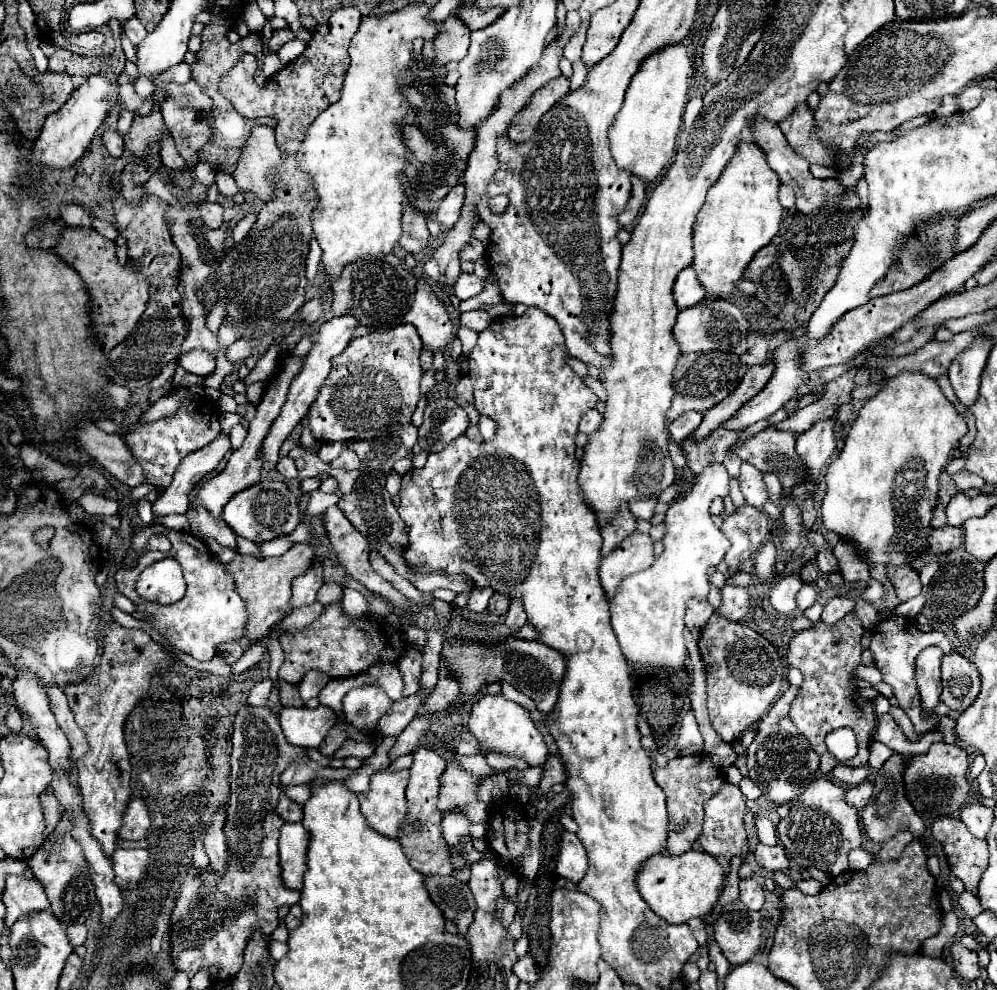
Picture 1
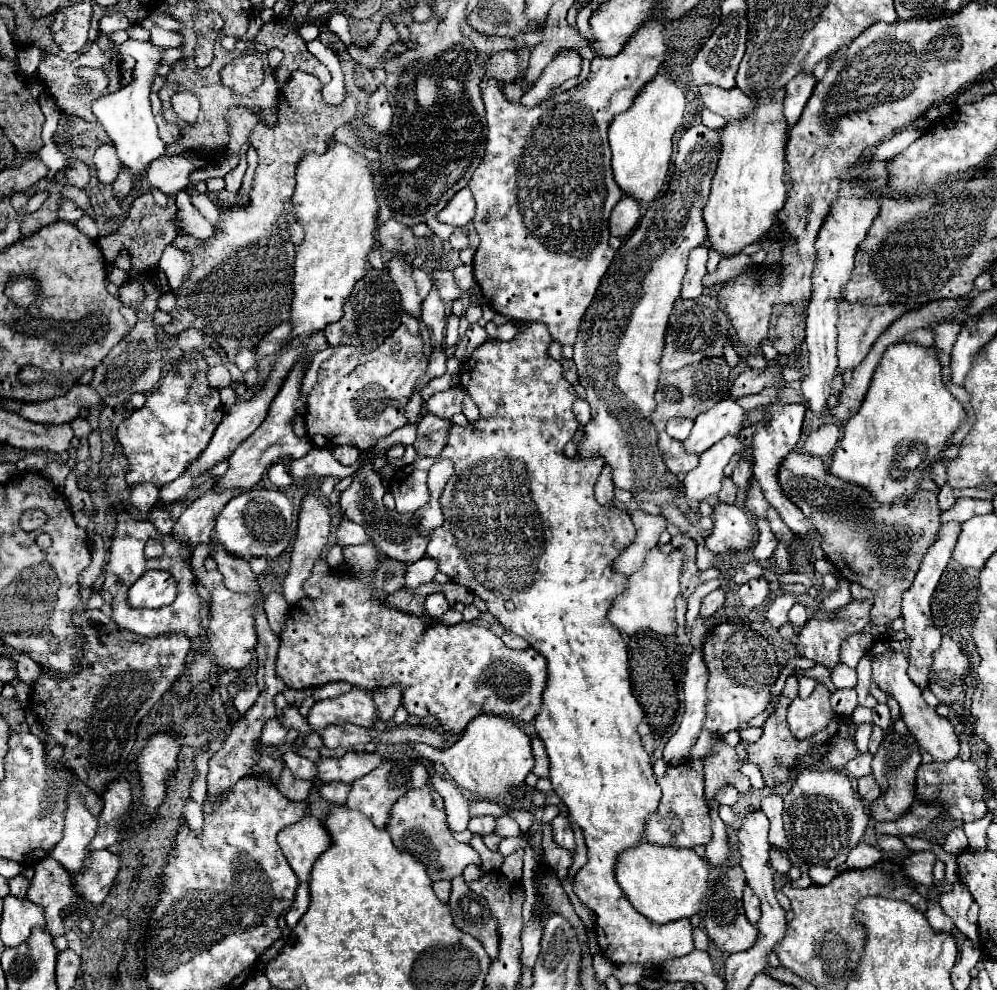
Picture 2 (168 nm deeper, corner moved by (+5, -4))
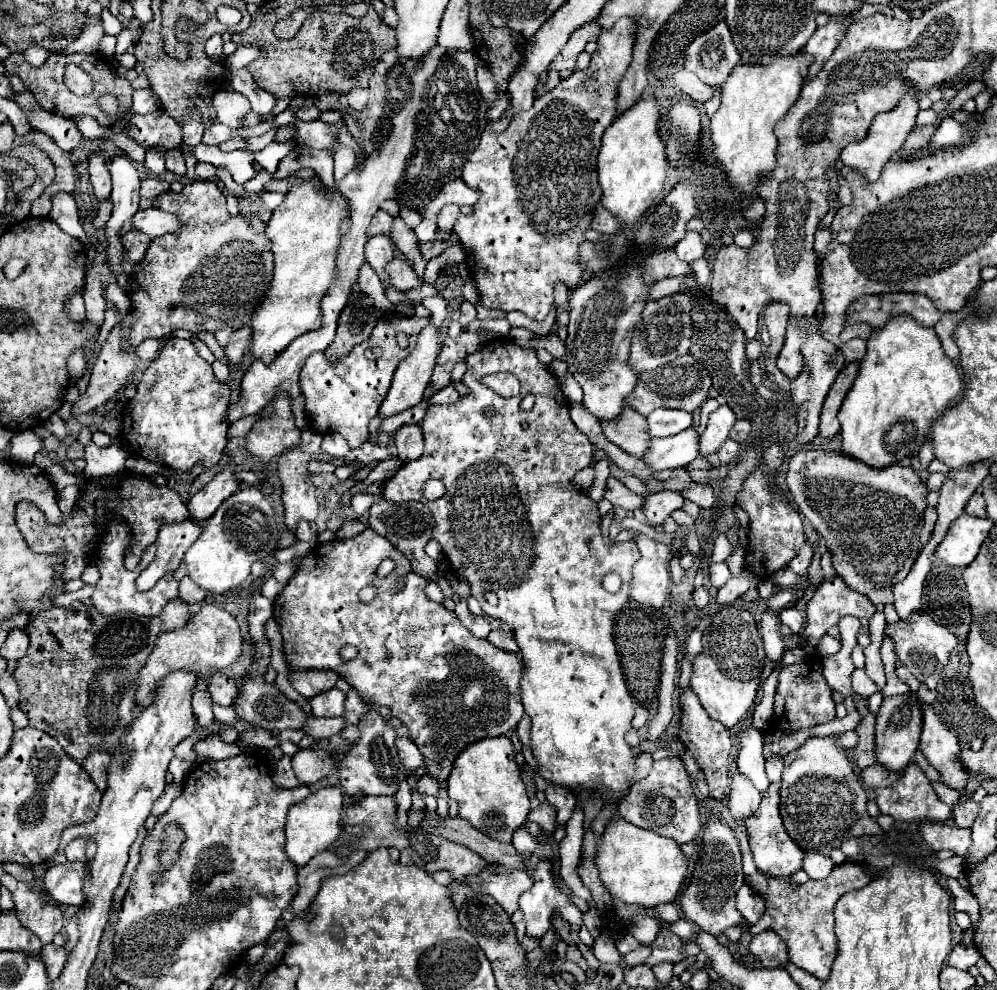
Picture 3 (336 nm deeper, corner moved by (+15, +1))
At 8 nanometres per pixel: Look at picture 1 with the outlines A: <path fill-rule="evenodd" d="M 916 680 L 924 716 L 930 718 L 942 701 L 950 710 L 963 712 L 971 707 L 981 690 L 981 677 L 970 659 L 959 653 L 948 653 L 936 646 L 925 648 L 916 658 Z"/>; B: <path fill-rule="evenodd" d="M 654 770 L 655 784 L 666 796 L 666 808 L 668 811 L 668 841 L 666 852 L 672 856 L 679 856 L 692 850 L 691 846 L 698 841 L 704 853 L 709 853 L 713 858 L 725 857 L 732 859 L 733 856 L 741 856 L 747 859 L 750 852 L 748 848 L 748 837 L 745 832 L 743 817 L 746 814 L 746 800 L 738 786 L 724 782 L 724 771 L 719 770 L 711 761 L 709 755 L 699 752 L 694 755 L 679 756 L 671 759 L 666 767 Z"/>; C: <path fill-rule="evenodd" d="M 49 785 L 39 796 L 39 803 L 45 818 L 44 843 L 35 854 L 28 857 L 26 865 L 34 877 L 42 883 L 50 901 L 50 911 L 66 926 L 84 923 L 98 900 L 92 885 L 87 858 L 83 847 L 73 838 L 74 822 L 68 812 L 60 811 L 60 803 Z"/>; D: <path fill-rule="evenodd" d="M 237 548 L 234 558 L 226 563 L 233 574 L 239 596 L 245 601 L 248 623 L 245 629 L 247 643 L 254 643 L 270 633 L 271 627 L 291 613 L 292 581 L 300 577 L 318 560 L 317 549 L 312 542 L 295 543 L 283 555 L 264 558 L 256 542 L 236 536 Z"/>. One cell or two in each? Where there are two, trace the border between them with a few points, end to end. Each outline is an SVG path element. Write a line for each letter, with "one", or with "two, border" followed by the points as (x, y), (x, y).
A: two, border (945, 653), (941, 658), (939, 667), (941, 677), (940, 700)
B: two, border (724, 782), (703, 805), (701, 830), (696, 840)
C: two, border (62, 813), (58, 823), (44, 841)
D: two, border (236, 552), (253, 554), (263, 558)

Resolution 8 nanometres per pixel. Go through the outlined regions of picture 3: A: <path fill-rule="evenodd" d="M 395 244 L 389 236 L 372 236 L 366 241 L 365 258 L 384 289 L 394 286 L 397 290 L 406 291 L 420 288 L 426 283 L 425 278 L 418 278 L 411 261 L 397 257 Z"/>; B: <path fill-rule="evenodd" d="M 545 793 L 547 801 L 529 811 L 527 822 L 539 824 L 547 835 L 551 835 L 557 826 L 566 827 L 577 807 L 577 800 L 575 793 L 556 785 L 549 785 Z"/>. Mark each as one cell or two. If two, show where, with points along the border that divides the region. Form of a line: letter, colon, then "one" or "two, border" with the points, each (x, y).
A: two, border (396, 257), (384, 269), (391, 285)
B: two, border (546, 801), (554, 809), (554, 821), (557, 825)

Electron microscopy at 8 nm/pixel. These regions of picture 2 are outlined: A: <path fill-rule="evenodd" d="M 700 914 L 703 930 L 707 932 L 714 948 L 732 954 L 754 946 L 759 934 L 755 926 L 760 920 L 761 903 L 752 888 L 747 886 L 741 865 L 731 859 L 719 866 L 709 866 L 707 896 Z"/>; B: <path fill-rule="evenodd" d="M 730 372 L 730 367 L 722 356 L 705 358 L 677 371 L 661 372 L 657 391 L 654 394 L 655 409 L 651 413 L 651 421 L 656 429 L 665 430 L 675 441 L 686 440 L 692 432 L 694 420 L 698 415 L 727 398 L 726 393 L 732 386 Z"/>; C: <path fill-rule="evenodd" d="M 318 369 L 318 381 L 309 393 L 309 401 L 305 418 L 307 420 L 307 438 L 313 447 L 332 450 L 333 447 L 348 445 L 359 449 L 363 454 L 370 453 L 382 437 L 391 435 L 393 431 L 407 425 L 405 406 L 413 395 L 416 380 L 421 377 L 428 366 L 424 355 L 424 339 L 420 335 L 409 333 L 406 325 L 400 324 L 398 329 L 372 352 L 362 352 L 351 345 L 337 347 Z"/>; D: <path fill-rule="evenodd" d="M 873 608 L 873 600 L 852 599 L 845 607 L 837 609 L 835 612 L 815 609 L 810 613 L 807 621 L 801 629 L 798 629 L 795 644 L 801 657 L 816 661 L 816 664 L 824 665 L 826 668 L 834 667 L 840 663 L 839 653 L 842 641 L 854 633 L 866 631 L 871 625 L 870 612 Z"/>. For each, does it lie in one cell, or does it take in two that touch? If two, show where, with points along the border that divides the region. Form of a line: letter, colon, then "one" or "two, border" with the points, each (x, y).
A: two, border (746, 885), (742, 892), (742, 906), (745, 916), (755, 925)
B: two, border (693, 420), (682, 416), (672, 417), (665, 423), (665, 429)
C: one
D: one

